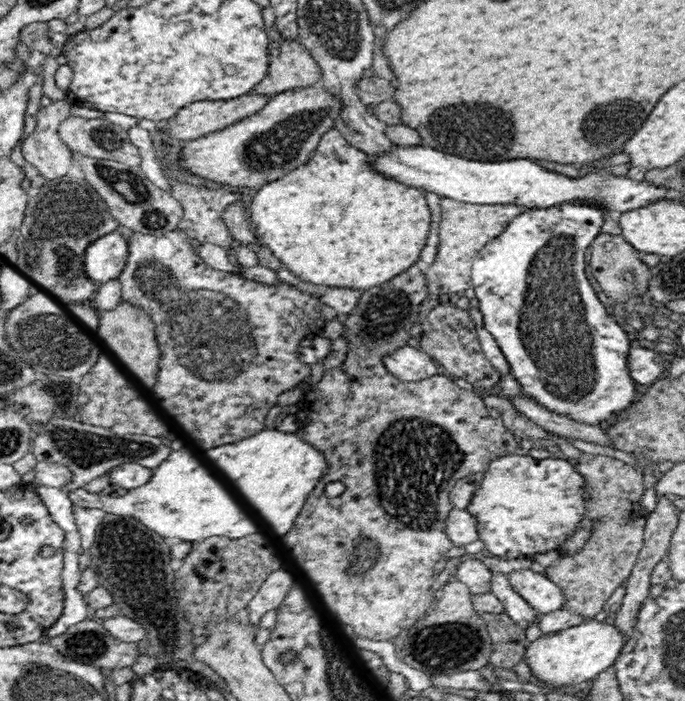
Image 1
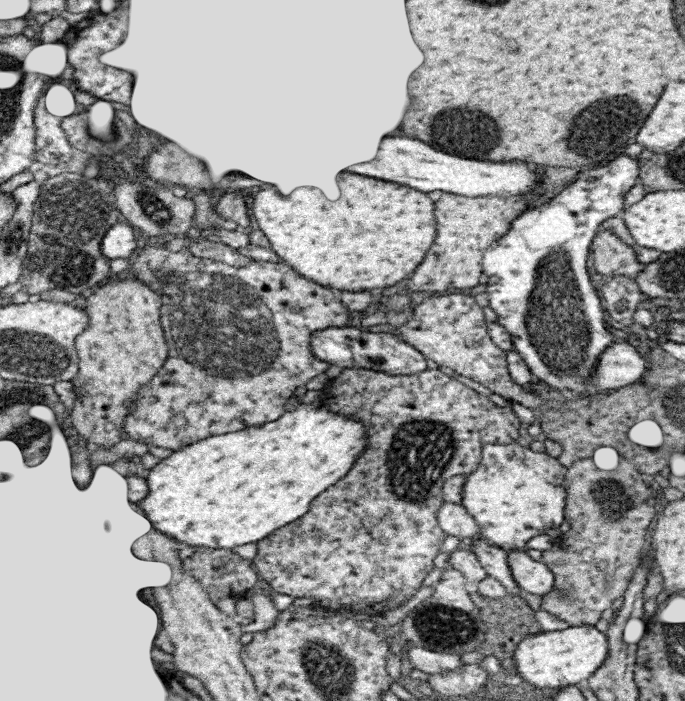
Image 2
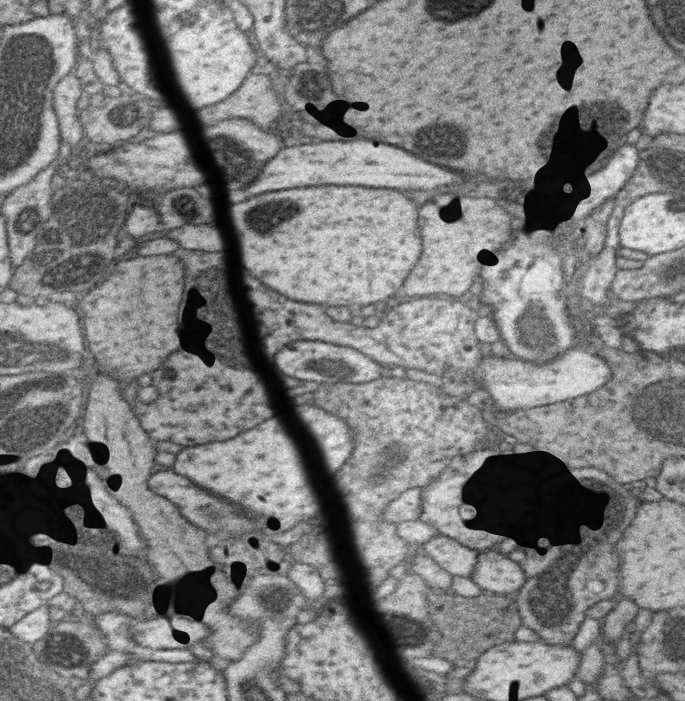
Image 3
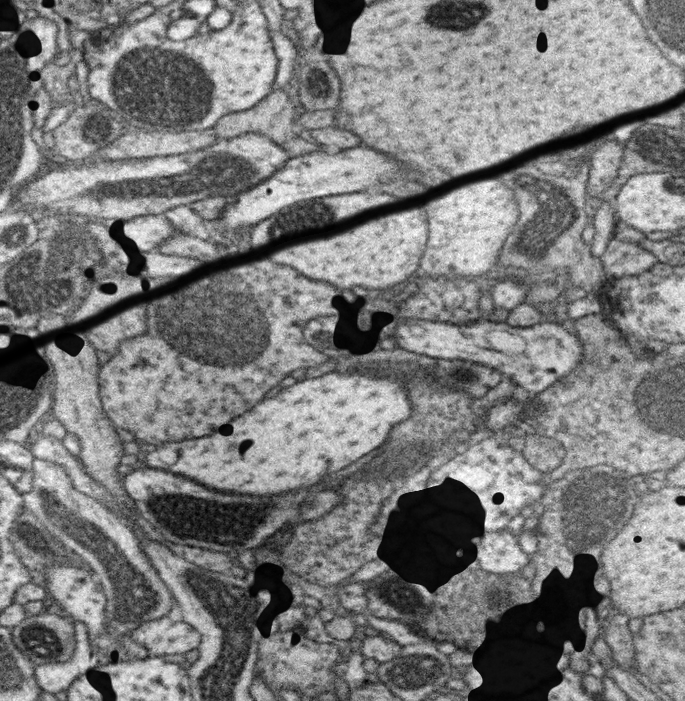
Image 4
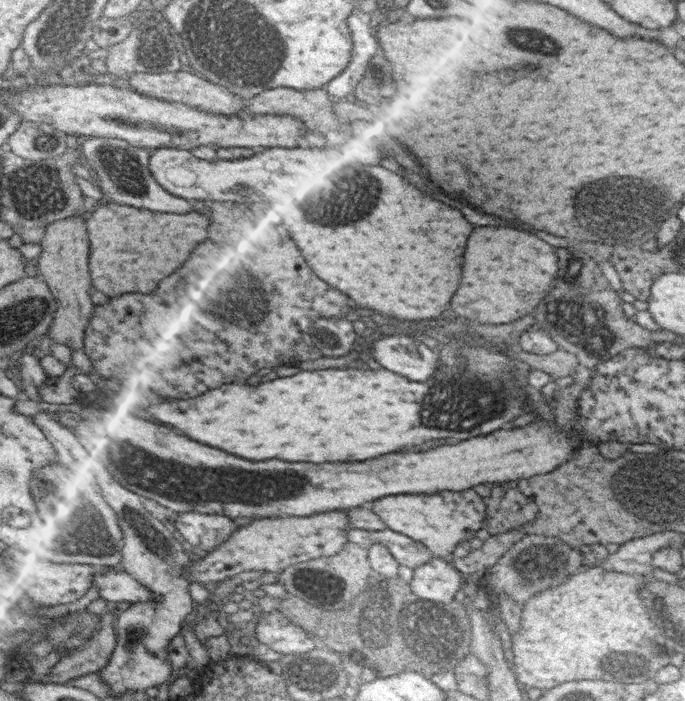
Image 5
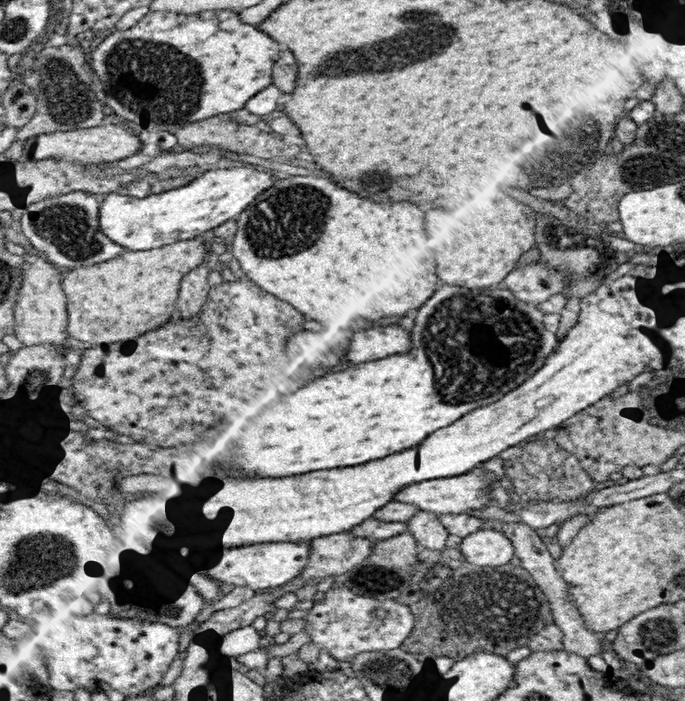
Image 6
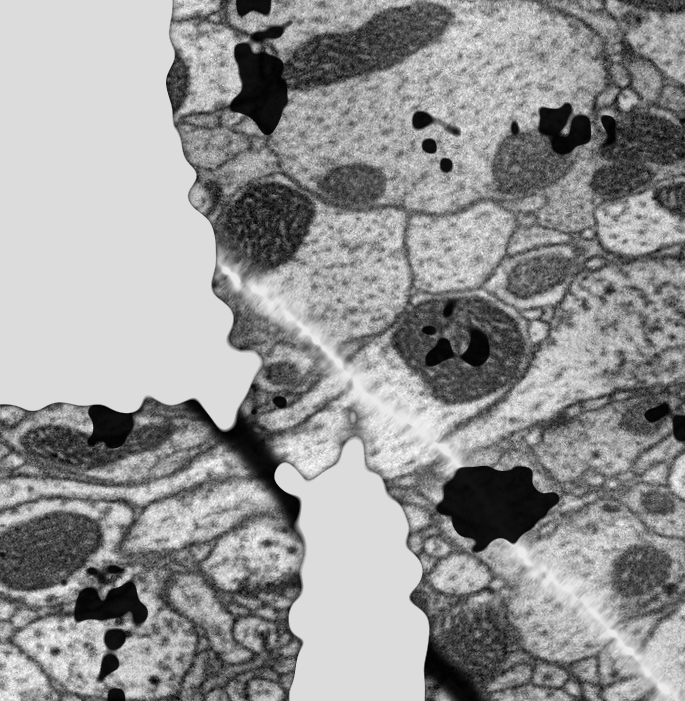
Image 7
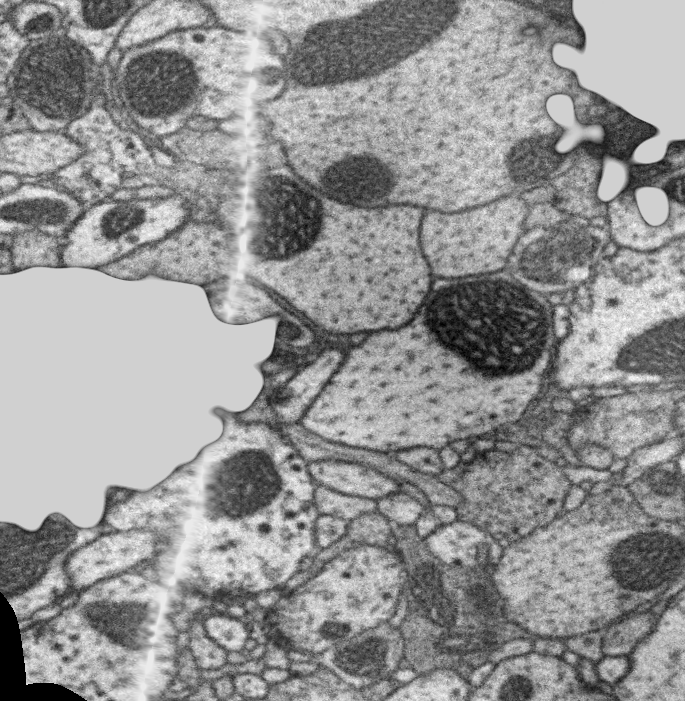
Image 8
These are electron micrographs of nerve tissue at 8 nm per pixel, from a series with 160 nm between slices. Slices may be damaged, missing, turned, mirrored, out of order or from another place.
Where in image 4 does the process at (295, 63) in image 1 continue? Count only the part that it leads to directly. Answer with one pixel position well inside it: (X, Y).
(274, 117)

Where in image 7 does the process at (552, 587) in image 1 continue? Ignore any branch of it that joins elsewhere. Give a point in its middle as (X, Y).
(454, 573)

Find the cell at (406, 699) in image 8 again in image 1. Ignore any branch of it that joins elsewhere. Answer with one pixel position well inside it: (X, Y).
(575, 656)

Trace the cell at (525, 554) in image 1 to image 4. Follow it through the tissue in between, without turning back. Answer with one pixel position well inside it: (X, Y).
(490, 483)

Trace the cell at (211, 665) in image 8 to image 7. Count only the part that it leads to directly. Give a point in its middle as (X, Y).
(189, 594)

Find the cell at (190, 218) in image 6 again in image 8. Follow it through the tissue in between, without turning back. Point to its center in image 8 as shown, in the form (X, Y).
(110, 229)

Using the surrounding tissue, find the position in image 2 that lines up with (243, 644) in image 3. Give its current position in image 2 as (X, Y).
(210, 657)

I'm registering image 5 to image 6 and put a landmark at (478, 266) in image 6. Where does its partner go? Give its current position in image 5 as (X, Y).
(496, 303)

